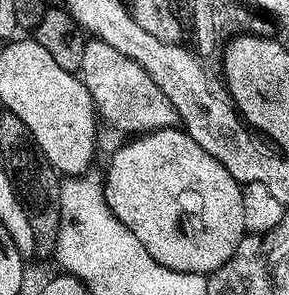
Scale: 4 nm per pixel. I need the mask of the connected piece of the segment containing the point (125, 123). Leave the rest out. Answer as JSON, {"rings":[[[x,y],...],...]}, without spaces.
{"rings":[[[97,38],[86,40],[79,76],[84,86],[87,87],[92,97],[93,108],[104,126],[107,124],[117,131],[129,133],[125,135],[139,135],[155,129],[170,128],[176,122],[176,113],[171,108],[170,101],[158,91],[154,81],[147,73],[133,60],[127,59],[125,55],[119,54],[119,51]]]}

